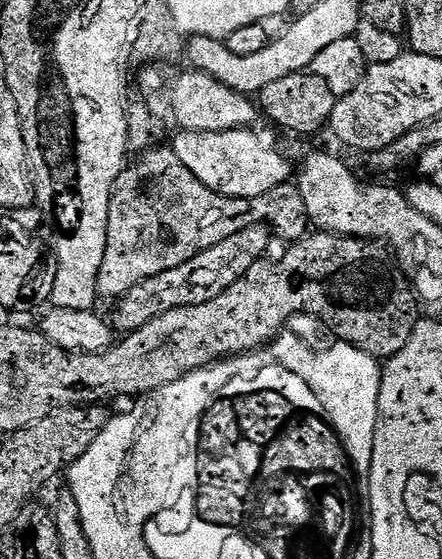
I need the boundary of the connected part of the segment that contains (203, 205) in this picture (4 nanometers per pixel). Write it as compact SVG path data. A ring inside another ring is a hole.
M170 161L168 163L168 171L160 177L160 195L158 199L154 197L154 191L158 189L158 185L152 189L150 197L142 197L142 199L134 199L134 193L122 193L120 195L120 186L117 183L112 190L110 197L110 217L108 218L108 236L106 237L106 257L102 257L102 269L98 269L98 285L96 286L96 294L101 300L109 299L115 301L121 295L125 295L130 289L134 289L134 285L138 285L142 281L146 281L146 277L158 277L158 273L166 273L166 269L178 269L178 265L190 261L190 257L198 257L198 253L202 253L202 249L210 249L210 245L218 245L218 241L226 241L226 237L230 237L233 233L238 233L238 229L249 227L250 225L258 225L263 223L273 236L276 235L280 239L285 239L285 244L291 245L305 235L309 234L310 224L308 222L308 214L306 213L306 201L302 201L302 193L299 186L295 182L289 181L278 185L274 189L270 189L270 193L262 193L262 197L250 197L249 199L230 199L226 195L219 195L217 191L211 191L206 185L202 185L202 181L198 181L198 177L194 177L194 173L190 173L190 169L186 169L186 165L182 165L182 161Z

